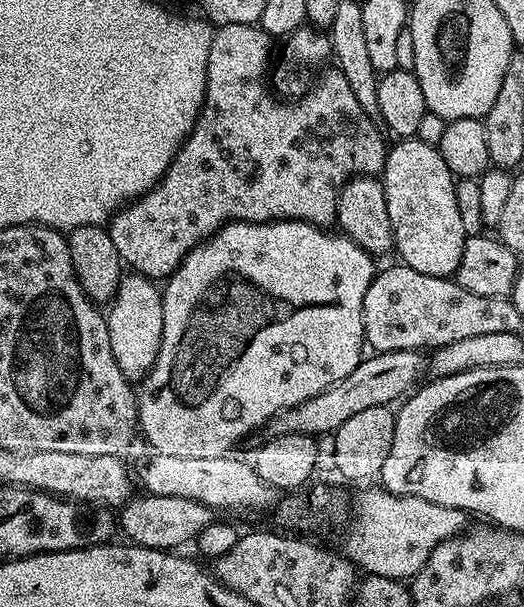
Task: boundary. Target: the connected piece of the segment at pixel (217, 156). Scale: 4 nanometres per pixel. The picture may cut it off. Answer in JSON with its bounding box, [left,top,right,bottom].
[109,23,389,281]

